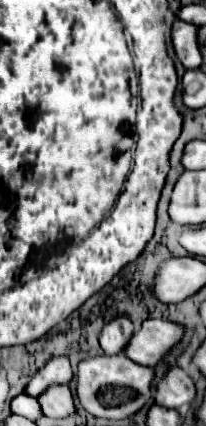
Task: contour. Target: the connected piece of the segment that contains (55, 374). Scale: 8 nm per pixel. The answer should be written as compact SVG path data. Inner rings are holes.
M57 356L57 358L51 358L41 370L37 370L37 374L29 380L27 384L27 394L37 398L37 394L41 394L41 390L45 390L49 384L53 382L61 382L61 384L67 384L71 380L73 372L71 372L71 366L69 366L69 358L67 356Z

